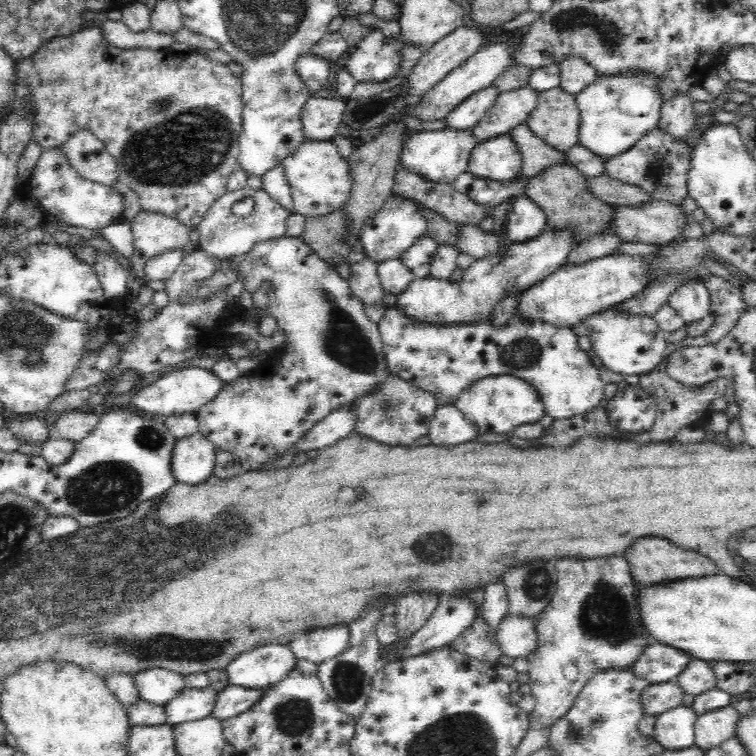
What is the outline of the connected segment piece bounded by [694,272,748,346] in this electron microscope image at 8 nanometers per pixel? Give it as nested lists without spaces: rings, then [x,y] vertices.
[[[705,272],[699,280],[710,291],[709,313],[714,315],[712,326],[700,338],[694,340],[700,346],[704,346],[704,344],[714,344],[720,338],[724,338],[748,306],[742,301],[741,289],[734,287],[722,277]]]

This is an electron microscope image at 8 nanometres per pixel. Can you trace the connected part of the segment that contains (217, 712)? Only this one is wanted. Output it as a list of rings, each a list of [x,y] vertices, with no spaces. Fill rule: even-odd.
[[[229,684],[217,693],[217,700],[214,708],[210,710],[210,715],[224,722],[227,718],[248,710],[250,706],[258,702],[262,694],[263,689],[250,690]]]

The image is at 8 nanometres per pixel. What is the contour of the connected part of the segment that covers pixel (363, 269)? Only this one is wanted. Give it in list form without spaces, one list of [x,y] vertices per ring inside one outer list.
[[[365,253],[361,260],[349,266],[350,290],[354,291],[354,296],[365,305],[381,302],[382,294],[384,294],[377,275],[377,266],[378,263]]]

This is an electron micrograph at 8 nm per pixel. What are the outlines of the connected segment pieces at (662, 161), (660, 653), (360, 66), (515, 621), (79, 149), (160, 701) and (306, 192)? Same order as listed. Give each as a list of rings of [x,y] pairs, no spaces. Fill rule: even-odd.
[[[658,126],[648,131],[630,150],[614,155],[604,163],[604,172],[610,178],[638,186],[649,194],[652,200],[681,204],[687,190],[688,170],[690,170],[690,149],[686,141],[676,141],[668,133],[662,133]]]
[[[652,641],[629,668],[632,673],[647,680],[648,684],[663,683],[677,677],[690,659],[677,648]]]
[[[376,29],[366,33],[359,45],[348,55],[345,70],[359,82],[389,80],[400,68],[403,42]]]
[[[508,612],[495,635],[501,651],[510,658],[526,657],[536,649],[536,629],[527,615]]]
[[[80,129],[61,147],[66,161],[80,177],[90,182],[115,186],[116,163],[114,157],[90,131]]]
[[[160,667],[138,672],[134,680],[139,699],[160,706],[172,701],[185,687],[184,675]]]
[[[304,140],[292,154],[282,158],[280,165],[288,179],[296,213],[305,217],[318,217],[342,208],[350,196],[348,162],[344,161],[336,145],[330,141]]]

